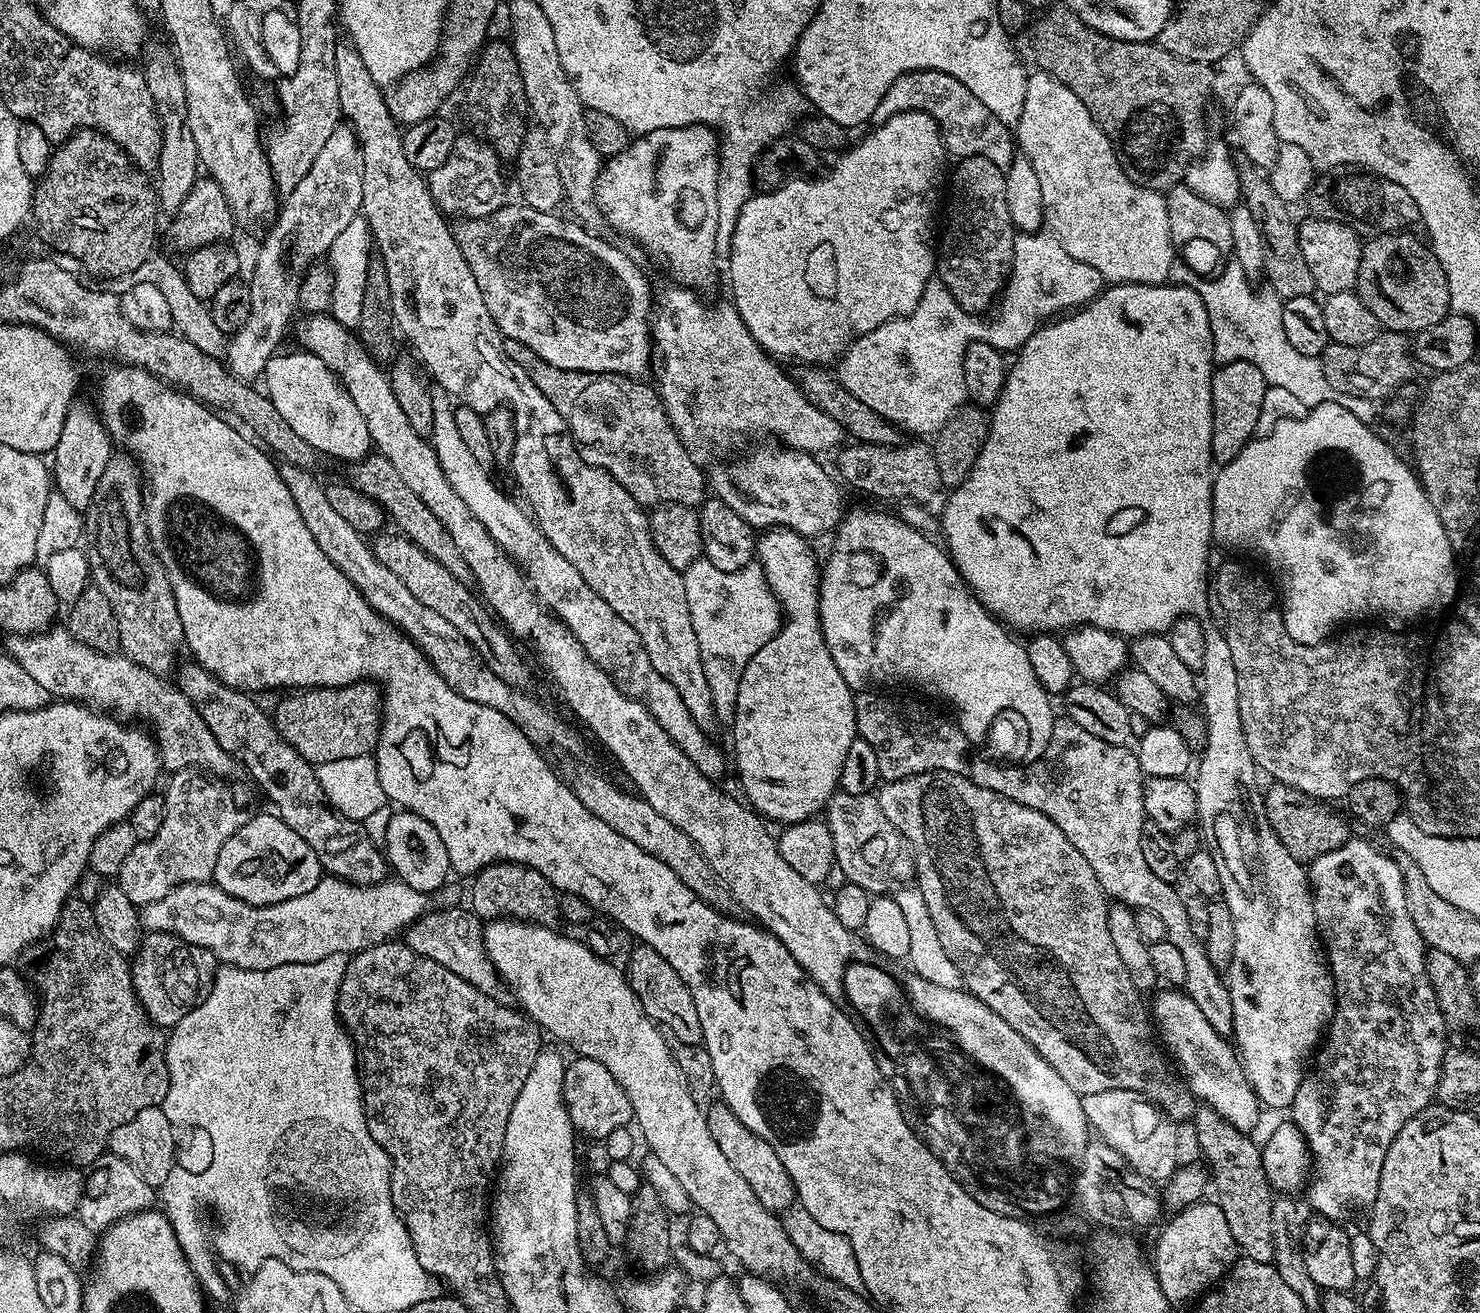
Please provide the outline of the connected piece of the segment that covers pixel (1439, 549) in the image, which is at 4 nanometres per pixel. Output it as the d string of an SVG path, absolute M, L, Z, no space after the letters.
M1347 403L1317 404L1309 407L1302 418L1278 422L1270 435L1252 439L1242 454L1238 454L1238 458L1223 465L1215 473L1212 482L1212 539L1224 548L1261 556L1268 563L1269 570L1280 583L1278 592L1282 597L1284 625L1290 638L1299 644L1324 643L1337 631L1336 624L1343 620L1364 622L1367 616L1397 616L1400 620L1412 620L1415 616L1424 616L1427 612L1436 612L1446 607L1456 596L1456 564L1452 561L1452 544L1442 526L1442 518L1438 518L1438 510L1434 510L1419 475L1410 464L1408 469L1407 462L1372 427L1371 423L1359 420Z

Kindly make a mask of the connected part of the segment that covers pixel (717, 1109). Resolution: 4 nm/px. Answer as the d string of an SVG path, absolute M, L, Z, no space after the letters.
M723 1102L713 1103L707 1109L706 1115L710 1134L714 1134L714 1142L718 1142L718 1150L722 1150L722 1154L726 1154L726 1159L730 1161L730 1166L734 1166L734 1170L738 1170L738 1174L746 1178L750 1190L754 1190L754 1198L758 1198L758 1202L762 1202L766 1210L784 1214L791 1204L797 1203L796 1188L792 1184L786 1166L782 1166L782 1158L774 1154L774 1146L755 1136L746 1126L742 1126L734 1110L730 1110Z

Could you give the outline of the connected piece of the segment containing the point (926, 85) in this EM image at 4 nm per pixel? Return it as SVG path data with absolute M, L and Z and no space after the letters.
M904 72L892 83L890 90L882 94L878 108L872 114L871 123L884 124L891 116L897 116L903 112L925 112L927 116L934 118L934 122L940 127L940 139L944 141L945 149L951 155L953 152L956 158L981 156L990 158L990 162L994 162L994 166L999 168L1007 170L1010 167L1014 155L1013 133L1003 120L996 118L978 98L974 98L974 94L970 94L970 90L966 90L966 86L958 82L958 78L952 78L945 72Z

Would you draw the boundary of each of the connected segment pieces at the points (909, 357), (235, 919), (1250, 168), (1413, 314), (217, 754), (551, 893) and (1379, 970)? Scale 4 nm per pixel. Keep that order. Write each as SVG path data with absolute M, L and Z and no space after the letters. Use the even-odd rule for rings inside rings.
M1039 230L1017 235L1012 270L994 308L996 320L984 320L988 318L962 310L962 306L958 306L941 280L933 278L929 280L926 290L922 290L922 298L912 312L887 320L873 332L868 332L848 345L848 351L838 364L838 379L841 386L858 398L859 402L865 403L870 410L876 411L897 428L939 433L950 417L965 407L968 391L964 381L964 352L973 340L986 342L1005 354L1015 353L1045 322L1065 310L1075 310L1087 304L1100 295L1105 284L1102 274L1098 274L1094 266L1086 266L1086 262L1078 262L1078 258L1066 254L1062 242L1051 231Z
M325 875L317 879L313 890L309 894L300 894L297 898L290 898L285 902L272 903L272 904L247 904L238 898L234 898L230 894L226 894L219 888L215 882L205 882L202 884L177 884L176 887L170 890L170 894L166 894L166 898L158 898L156 902L150 902L143 905L139 909L139 917L141 925L148 932L165 932L166 934L174 934L185 944L196 948L208 948L208 952L212 956L217 956L220 959L221 965L229 968L246 968L248 970L266 970L273 969L274 966L286 964L305 964L306 962L321 961L322 958L329 957L330 954L342 953L344 955L351 955L361 952L362 949L372 948L376 944L385 943L394 932L403 931L409 924L412 924L416 919L412 913L411 906L404 900L398 898L397 894L392 892L391 888L385 881L380 881L375 885L358 885L353 884L352 881L346 881L340 877Z
M1245 159L1239 161L1238 167L1242 204L1253 214L1266 247L1263 279L1268 280L1267 287L1284 300L1313 295L1316 292L1314 274L1310 274L1302 246L1298 246L1298 224L1295 219L1292 221L1293 209L1282 198L1278 198L1278 194L1274 194L1271 179L1261 169Z
M1397 230L1373 235L1369 239L1372 241L1363 245L1362 258L1358 262L1358 278L1354 291L1362 298L1362 302L1366 302L1366 306L1370 306L1381 329L1389 332L1415 334L1442 322L1442 318L1450 312L1450 290L1446 274L1431 247L1423 239L1420 241L1418 237L1411 236L1412 234L1408 230Z
M53 626L36 636L9 635L7 640L7 655L16 660L18 666L30 674L30 678L35 678L48 691L49 697L99 705L101 709L113 713L121 712L116 713L121 717L137 716L145 720L140 721L145 725L153 724L156 727L154 739L160 750L160 762L169 773L199 770L216 778L228 778L224 776L234 775L236 768L238 772L238 764L232 753L222 750L218 738L210 734L210 726L206 726L202 714L188 701L186 694L138 666L128 656L90 650L90 646L82 646L82 642L71 636L64 626Z
M491 864L471 877L470 908L481 921L491 922L511 918L523 920L525 924L537 924L555 929L561 923L561 893L538 870L525 864ZM472 900L472 904L471 904Z
M1349 838L1338 850L1330 850L1312 861L1308 868L1308 878L1312 886L1312 901L1316 915L1316 931L1324 946L1324 954L1328 958L1328 971L1332 973L1332 987L1336 994L1336 1011L1332 1013L1332 1022L1326 1029L1326 1035L1314 1056L1314 1063L1305 1071L1304 1081L1298 1086L1298 1094L1294 1094L1294 1102L1290 1109L1290 1120L1300 1128L1308 1143L1314 1167L1306 1184L1308 1204L1317 1216L1325 1216L1328 1220L1343 1221L1344 1215L1351 1208L1367 1209L1376 1200L1378 1182L1382 1174L1382 1162L1386 1162L1386 1150L1390 1150L1390 1142L1398 1138L1398 1130L1414 1118L1422 1109L1433 1103L1436 1086L1440 1081L1440 1067L1444 1054L1450 1047L1448 1035L1450 1029L1444 1022L1444 1011L1438 1006L1438 998L1434 998L1432 983L1424 965L1426 945L1422 934L1418 934L1418 926L1414 926L1414 918L1410 918L1410 910L1404 893L1404 868L1396 865L1384 852L1379 852L1368 840Z

